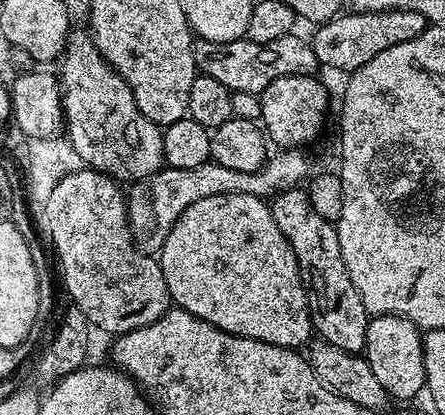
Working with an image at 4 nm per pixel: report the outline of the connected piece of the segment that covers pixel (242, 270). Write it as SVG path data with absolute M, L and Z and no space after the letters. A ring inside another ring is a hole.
M224 193L223 195L204 197L200 201L188 205L188 209L184 209L184 213L180 213L176 225L172 225L172 229L164 241L164 245L160 252L160 262L162 265L162 272L164 273L166 288L170 294L173 306L187 311L188 313L192 313L204 321L208 321L213 327L219 327L221 331L227 331L233 335L248 337L256 341L264 341L268 345L292 347L295 349L305 348L307 344L311 342L312 336L315 334L314 326L310 320L308 297L306 296L304 285L302 284L300 269L296 265L296 253L292 253L292 245L288 245L284 233L280 233L280 225L276 225L276 221L270 212L269 202L267 202L263 196L249 195L248 193Z

